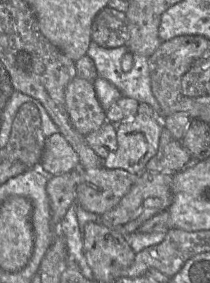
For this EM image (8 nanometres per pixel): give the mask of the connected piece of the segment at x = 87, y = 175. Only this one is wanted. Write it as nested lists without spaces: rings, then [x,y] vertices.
[[[103,165],[71,172],[76,183],[76,203],[99,216],[114,208],[139,177],[124,169],[107,169]]]

